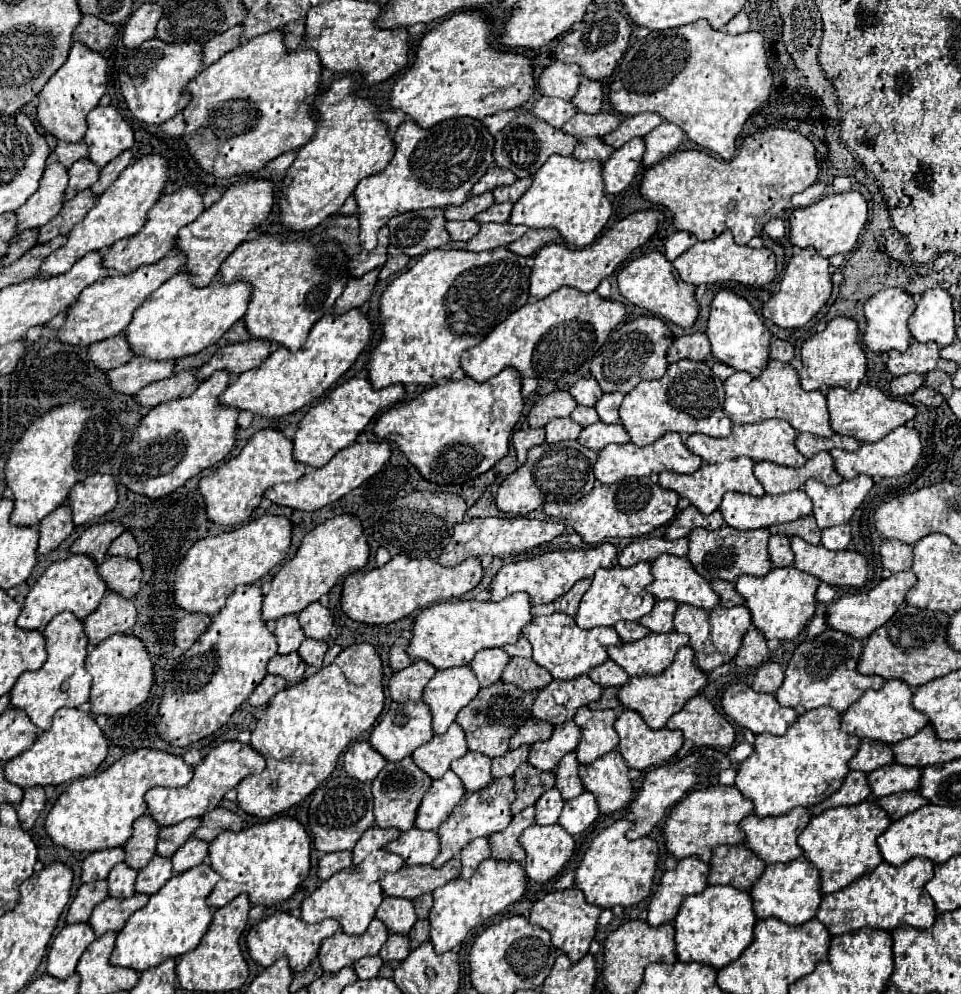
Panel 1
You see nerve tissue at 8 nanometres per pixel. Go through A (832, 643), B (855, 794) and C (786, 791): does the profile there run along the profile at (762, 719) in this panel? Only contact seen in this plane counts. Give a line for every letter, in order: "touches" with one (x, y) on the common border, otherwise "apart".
A: touches (785, 706)
B: apart
C: touches (776, 734)

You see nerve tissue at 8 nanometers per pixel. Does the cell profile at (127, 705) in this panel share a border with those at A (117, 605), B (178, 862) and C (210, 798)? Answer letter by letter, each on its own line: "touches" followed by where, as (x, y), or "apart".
A: touches (109, 637)
B: apart
C: apart

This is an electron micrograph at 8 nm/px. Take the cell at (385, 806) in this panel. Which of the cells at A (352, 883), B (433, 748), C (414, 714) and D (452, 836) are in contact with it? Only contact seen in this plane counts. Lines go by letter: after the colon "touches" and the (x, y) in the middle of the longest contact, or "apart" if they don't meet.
A: apart
B: touches (420, 768)
C: touches (399, 759)
D: apart

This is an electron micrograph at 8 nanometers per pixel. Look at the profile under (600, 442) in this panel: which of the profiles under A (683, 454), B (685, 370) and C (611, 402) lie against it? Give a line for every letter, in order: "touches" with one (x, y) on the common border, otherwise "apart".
A: touches (614, 443)
B: touches (625, 430)
C: touches (608, 423)

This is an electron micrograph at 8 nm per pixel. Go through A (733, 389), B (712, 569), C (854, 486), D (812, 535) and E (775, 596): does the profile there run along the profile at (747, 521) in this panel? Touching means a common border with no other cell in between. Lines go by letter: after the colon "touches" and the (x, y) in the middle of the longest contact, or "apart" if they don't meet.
A: apart
B: touches (744, 529)
C: touches (810, 499)
D: touches (789, 521)
E: apart

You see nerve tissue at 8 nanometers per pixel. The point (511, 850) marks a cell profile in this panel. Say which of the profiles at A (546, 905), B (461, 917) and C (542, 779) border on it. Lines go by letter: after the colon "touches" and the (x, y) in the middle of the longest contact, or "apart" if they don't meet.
A: apart
B: touches (504, 861)
C: touches (523, 809)

